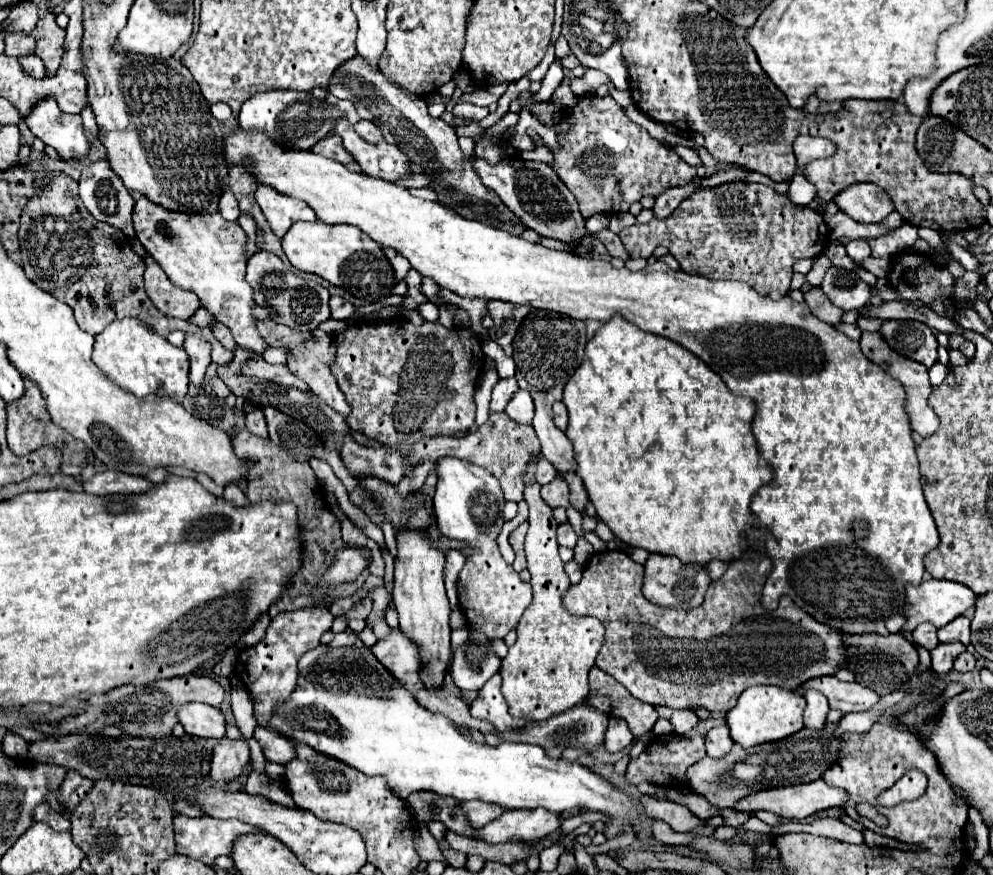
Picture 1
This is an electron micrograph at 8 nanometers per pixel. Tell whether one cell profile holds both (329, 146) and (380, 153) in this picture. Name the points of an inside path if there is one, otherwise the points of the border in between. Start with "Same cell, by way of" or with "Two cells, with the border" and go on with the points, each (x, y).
Two cells, with the border (334, 134), (342, 138), (347, 152), (350, 152), (351, 156), (362, 166), (362, 173)

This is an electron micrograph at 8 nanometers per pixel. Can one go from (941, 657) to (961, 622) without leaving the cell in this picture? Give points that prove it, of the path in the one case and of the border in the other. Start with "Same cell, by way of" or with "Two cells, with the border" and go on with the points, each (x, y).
Two cells, with the border (940, 643), (953, 640), (960, 640), (963, 644), (966, 645)

